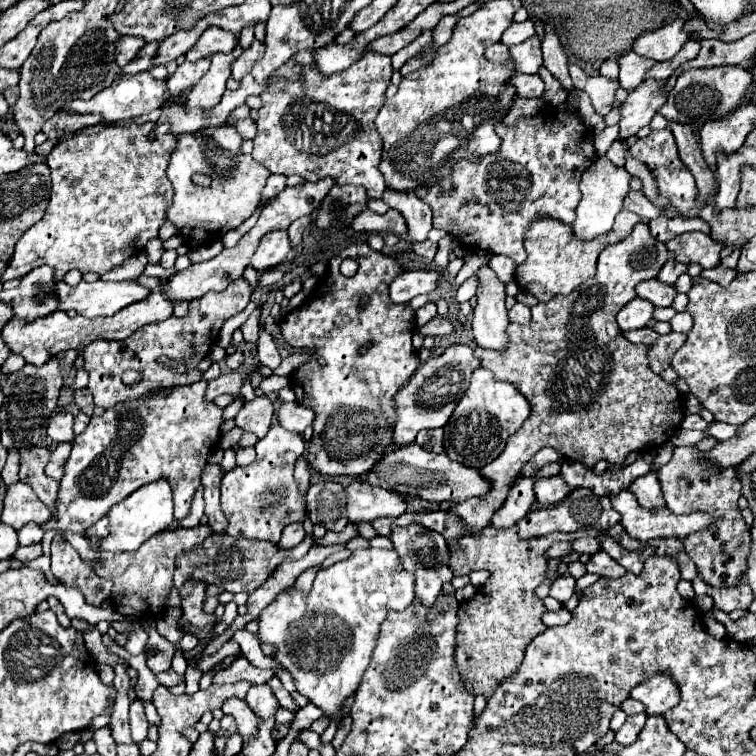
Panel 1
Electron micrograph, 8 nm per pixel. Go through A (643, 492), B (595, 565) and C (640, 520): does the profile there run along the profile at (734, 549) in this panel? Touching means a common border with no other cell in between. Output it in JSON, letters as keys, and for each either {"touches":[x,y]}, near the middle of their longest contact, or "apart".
{"A":{"touches":[660,487]},"B":"apart","C":{"touches":[691,512]}}

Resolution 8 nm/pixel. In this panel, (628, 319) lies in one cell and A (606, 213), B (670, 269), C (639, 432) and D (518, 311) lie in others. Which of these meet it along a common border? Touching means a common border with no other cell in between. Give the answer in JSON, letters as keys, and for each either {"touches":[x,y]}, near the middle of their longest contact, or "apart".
{"A":"apart","B":"apart","C":{"touches":[619,311]},"D":"apart"}

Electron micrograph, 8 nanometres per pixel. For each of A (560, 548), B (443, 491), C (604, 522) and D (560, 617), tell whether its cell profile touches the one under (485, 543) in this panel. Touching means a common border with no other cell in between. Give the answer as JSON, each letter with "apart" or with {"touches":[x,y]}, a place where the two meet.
{"A":{"touches":[551,545]},"B":"apart","C":{"touches":[555,531]},"D":{"touches":[542,620]}}

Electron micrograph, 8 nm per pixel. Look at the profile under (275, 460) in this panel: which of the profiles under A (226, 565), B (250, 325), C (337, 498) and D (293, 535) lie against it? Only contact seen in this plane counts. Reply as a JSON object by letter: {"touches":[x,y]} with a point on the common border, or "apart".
{"A":{"touches":[251,537]},"B":"apart","C":{"touches":[305,506]},"D":{"touches":[287,525]}}

